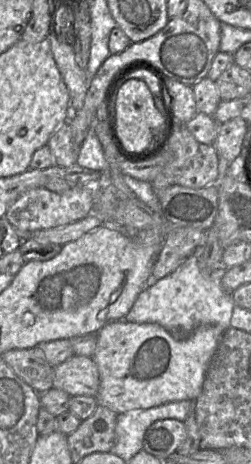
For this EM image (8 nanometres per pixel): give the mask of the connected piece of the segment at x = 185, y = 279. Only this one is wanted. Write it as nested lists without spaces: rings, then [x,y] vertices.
[[[191,256],[174,272],[145,287],[137,296],[125,320],[131,323],[159,324],[177,340],[186,339],[200,325],[219,325],[227,329],[230,327],[235,303],[232,293],[225,291],[221,285],[226,270],[227,267],[221,267],[211,273],[202,273],[198,259]]]

